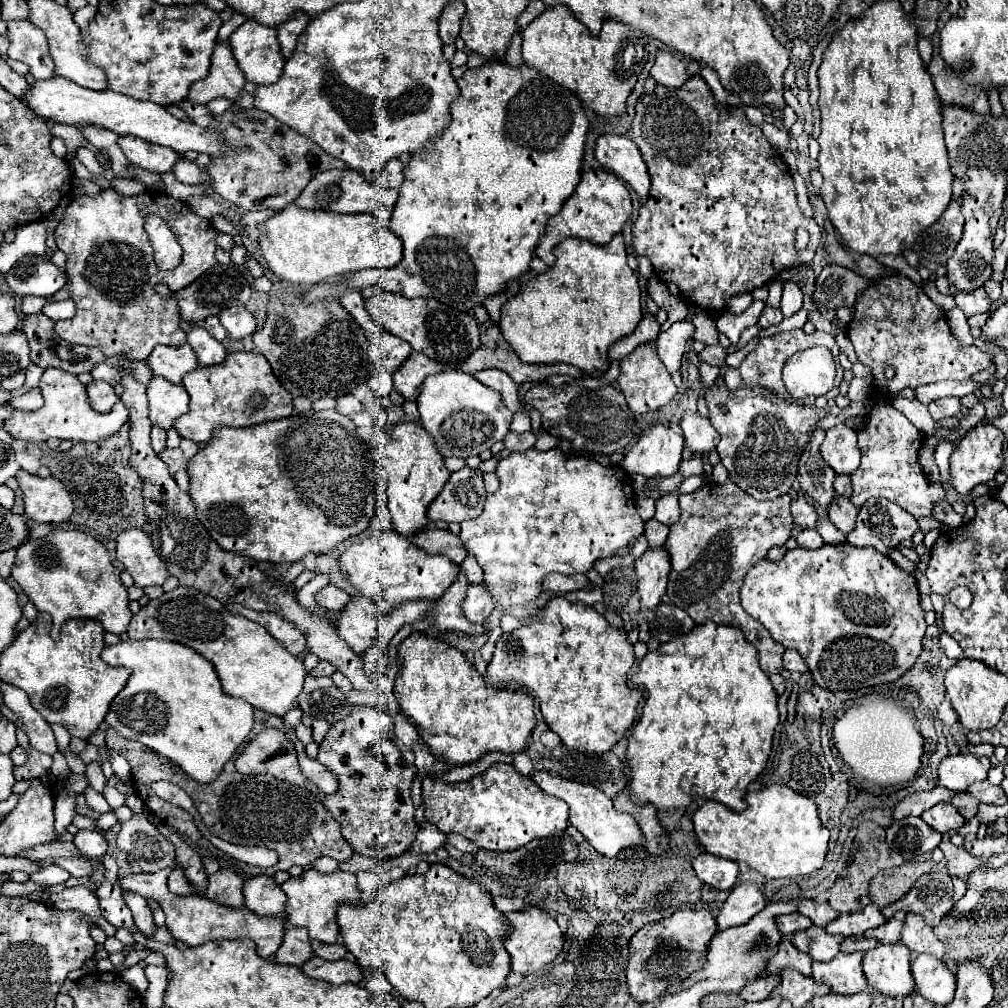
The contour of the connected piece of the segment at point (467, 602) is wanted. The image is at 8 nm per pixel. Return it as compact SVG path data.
M471 585L467 591L467 597L463 599L461 605L463 605L461 609L463 609L463 615L467 621L483 623L493 609L493 599L481 585Z

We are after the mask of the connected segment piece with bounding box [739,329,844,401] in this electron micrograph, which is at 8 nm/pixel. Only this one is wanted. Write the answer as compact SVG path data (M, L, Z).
M795 329L795 331L789 331L789 333L779 333L779 335L773 335L773 337L759 339L757 347L745 357L745 361L743 361L741 367L739 367L741 377L743 377L743 383L745 383L745 385L759 385L759 387L763 387L765 391L769 391L771 395L779 395L779 399L789 401L789 395L787 395L787 391L785 391L785 385L781 383L781 369L783 369L783 363L785 363L793 353L803 351L805 347L813 347L813 345L825 346L833 354L836 364L835 387L833 387L826 396L828 399L835 399L835 397L839 395L839 385L843 379L844 369L839 362L840 350L834 337L823 331L815 331L815 333L807 334L803 329Z

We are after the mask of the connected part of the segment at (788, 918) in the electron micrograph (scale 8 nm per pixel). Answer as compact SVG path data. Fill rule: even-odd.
M801 913L779 915L775 921L777 921L777 927L779 927L779 931L781 931L783 935L793 935L793 933L797 933L797 931L807 929L807 927L813 925L813 923L811 923L805 915L801 915Z

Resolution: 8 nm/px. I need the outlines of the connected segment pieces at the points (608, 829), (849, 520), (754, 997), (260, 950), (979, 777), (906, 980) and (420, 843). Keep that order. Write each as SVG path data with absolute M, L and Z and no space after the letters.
M537 771L533 775L533 781L551 797L557 797L557 799L563 799L567 805L569 805L569 823L583 833L583 837L595 847L597 853L605 855L605 857L617 857L619 851L627 849L627 847L635 847L635 849L641 849L645 851L645 845L643 845L643 835L641 835L641 829L637 827L635 819L629 815L629 813L617 813L613 809L613 801L597 791L597 787L587 787L587 785L579 785L575 781L567 781L563 777L557 777L557 775L551 775L547 771Z
M835 497L829 507L827 507L827 513L829 513L829 521L841 531L841 533L851 533L853 527L855 527L855 519L857 519L857 513L859 509L853 507L853 503L849 503L847 497Z
M771 973L771 975L763 975L757 981L749 983L745 989L741 989L739 997L747 1003L755 1003L755 1001L763 1001L771 995L773 987L779 983L779 973Z
M164 868L156 873L131 873L131 875L119 875L117 881L125 891L135 889L135 893L152 898L161 903L161 908L165 911L167 917L167 929L171 931L171 935L185 943L187 947L197 947L197 945L205 945L209 941L223 941L223 939L251 939L257 945L257 955L263 959L273 957L273 953L279 949L281 939L283 939L283 921L275 919L275 917L257 917L255 913L251 913L249 909L231 909L231 907L223 907L217 903L211 903L205 897L199 895L178 896L169 892L167 880L172 868Z
M949 755L941 761L937 771L937 785L951 789L953 793L967 791L971 783L985 781L991 763L987 757L973 755Z
M879 945L863 957L863 973L867 985L887 997L905 999L913 993L911 951L903 945Z
M423 821L423 825L421 825L421 829L419 829L419 833L409 849L413 853L433 853L435 849L443 847L445 841L447 841L445 833L437 831L437 827L431 827L431 823Z

